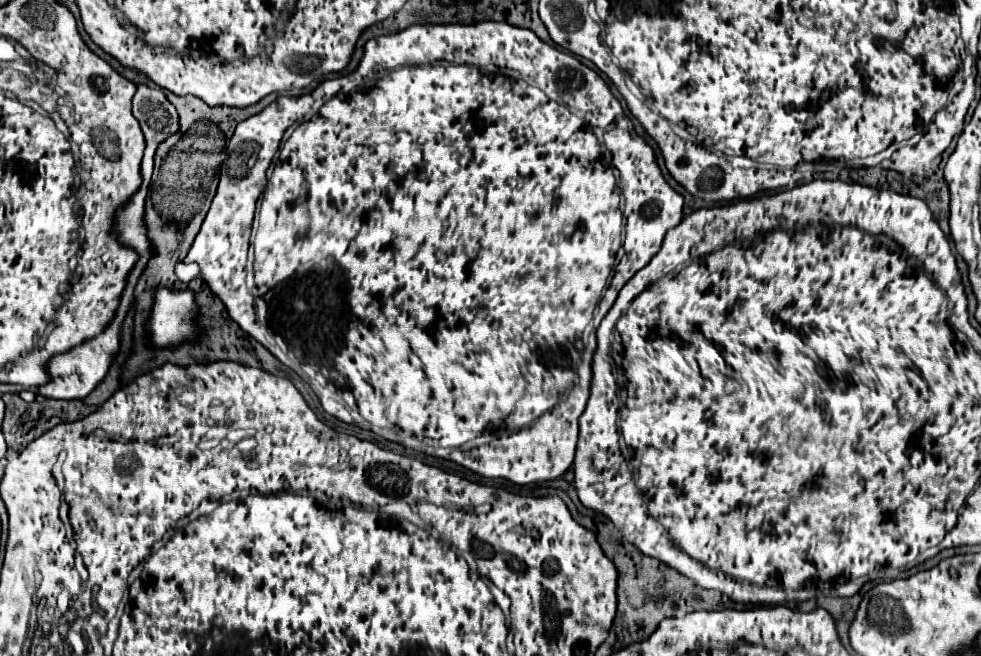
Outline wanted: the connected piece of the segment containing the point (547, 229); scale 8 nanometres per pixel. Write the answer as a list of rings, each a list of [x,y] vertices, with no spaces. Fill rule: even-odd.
[[[479,21],[473,25],[425,23],[367,41],[365,55],[353,73],[323,81],[313,93],[303,97],[279,97],[261,113],[241,121],[225,145],[225,161],[221,163],[217,193],[185,263],[195,261],[199,265],[201,281],[221,297],[231,319],[269,349],[283,365],[299,373],[299,377],[311,385],[329,415],[359,425],[361,429],[369,429],[403,447],[425,453],[437,449],[443,457],[483,477],[503,477],[525,485],[559,479],[571,469],[579,433],[577,419],[589,399],[589,377],[583,381],[579,375],[579,365],[583,363],[583,331],[593,319],[595,307],[599,307],[599,313],[611,309],[621,287],[651,261],[659,251],[665,233],[677,227],[681,219],[683,197],[665,181],[657,165],[655,149],[645,137],[637,135],[633,121],[625,115],[619,99],[597,71],[583,65],[577,57],[541,41],[531,29],[499,21]],[[547,93],[557,93],[559,99],[551,99]],[[299,119],[303,119],[303,123],[295,127],[291,137],[281,145],[285,131]],[[595,127],[603,129],[603,143],[607,149],[593,133]],[[277,151],[279,159],[267,181],[265,171]],[[613,165],[617,165],[619,173],[617,183]],[[617,185],[621,185],[621,193],[625,195],[625,253],[615,265],[623,243],[623,213],[619,209]],[[261,193],[263,201],[259,207],[253,263],[255,289],[249,293],[247,249]],[[473,441],[477,445],[465,447]]]

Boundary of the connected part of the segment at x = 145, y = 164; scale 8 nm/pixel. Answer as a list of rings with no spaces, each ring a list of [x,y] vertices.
[[[147,85],[137,87],[137,93],[133,97],[133,115],[137,117],[147,141],[147,149],[141,161],[141,173],[143,173],[141,189],[149,189],[155,151],[159,143],[179,133],[179,115],[177,109],[167,101],[163,91],[151,89]]]

